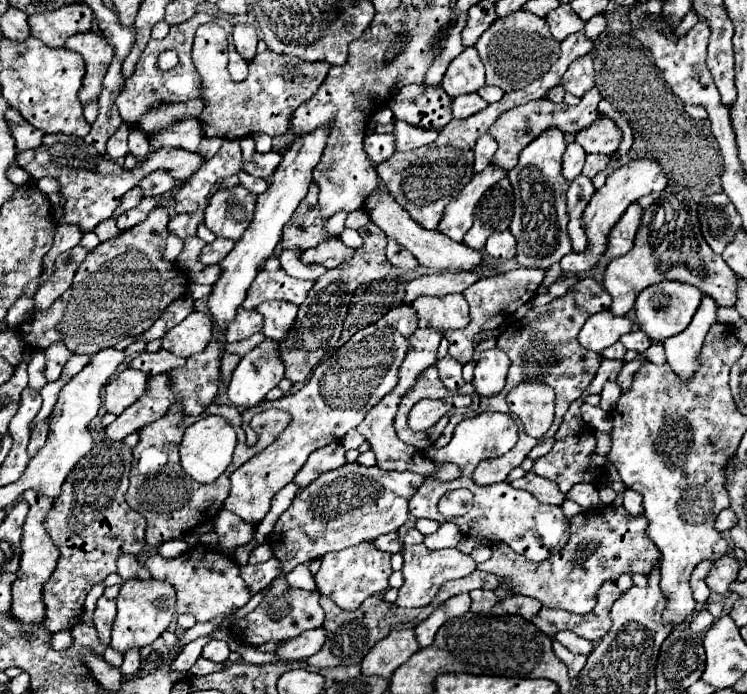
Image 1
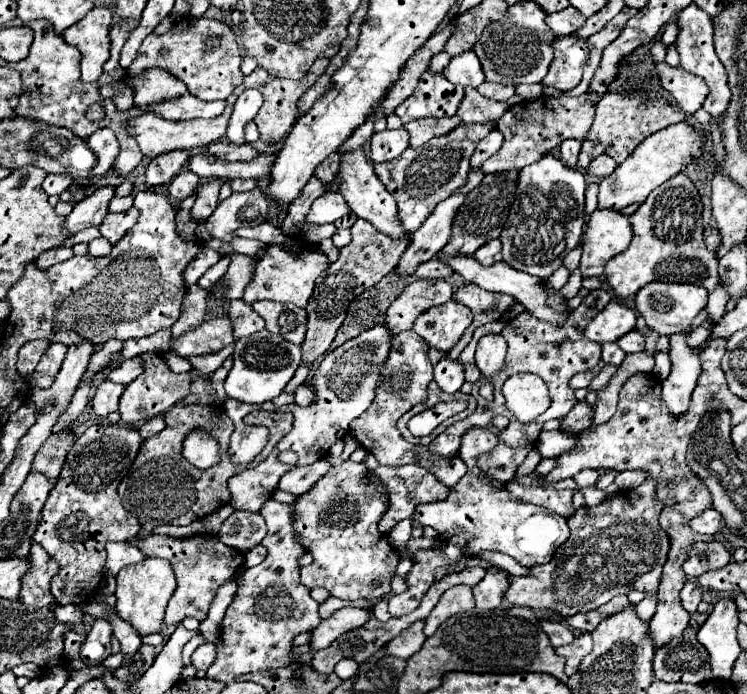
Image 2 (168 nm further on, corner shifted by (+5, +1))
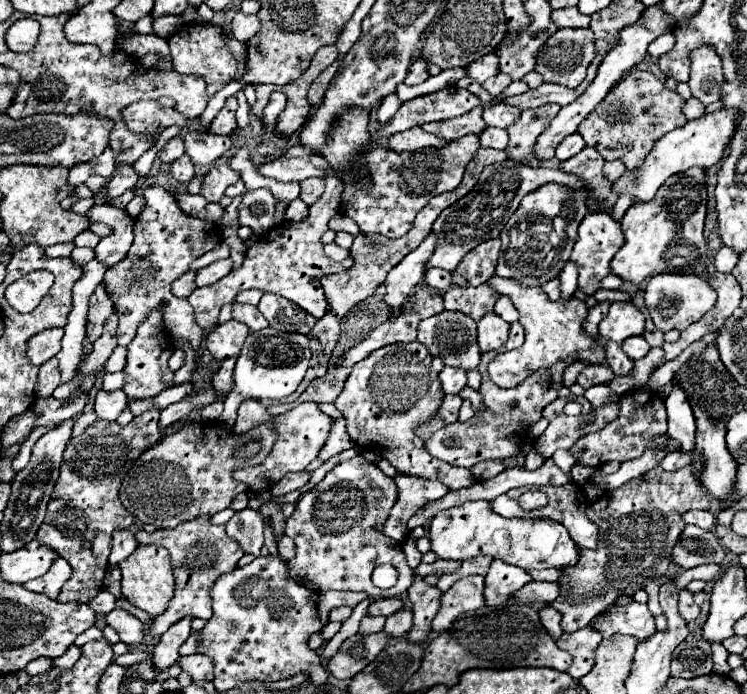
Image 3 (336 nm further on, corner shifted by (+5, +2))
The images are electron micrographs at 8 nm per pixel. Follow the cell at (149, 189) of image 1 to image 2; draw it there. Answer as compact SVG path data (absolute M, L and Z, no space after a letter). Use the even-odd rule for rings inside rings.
M179 150L179 152L167 152L163 156L157 156L153 158L147 166L145 166L145 184L149 188L159 188L159 186L165 186L169 184L179 172L181 168L185 166L189 158L189 152L187 150Z

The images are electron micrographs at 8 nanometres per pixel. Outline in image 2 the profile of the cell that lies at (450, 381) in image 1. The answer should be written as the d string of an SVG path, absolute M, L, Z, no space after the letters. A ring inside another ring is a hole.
M443 356L435 364L435 382L447 394L457 392L463 386L463 382L465 382L465 378L463 378L463 366L459 362Z

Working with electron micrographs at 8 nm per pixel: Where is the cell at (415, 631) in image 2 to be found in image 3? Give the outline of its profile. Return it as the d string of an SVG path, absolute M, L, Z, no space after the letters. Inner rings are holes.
M415 581L407 591L407 601L413 605L415 625L407 633L407 639L413 643L425 643L425 637L431 627L431 619L439 609L441 589L437 585L429 585L427 581Z

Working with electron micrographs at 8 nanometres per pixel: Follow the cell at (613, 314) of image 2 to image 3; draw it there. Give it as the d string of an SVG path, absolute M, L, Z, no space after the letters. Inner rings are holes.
M611 303L609 313L599 323L599 333L603 339L623 343L627 337L643 335L645 317L633 303Z

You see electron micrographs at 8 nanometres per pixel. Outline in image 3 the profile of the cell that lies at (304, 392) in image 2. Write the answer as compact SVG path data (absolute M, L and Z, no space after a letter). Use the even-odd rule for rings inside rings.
M320 403L318 406L321 411L333 418L333 425L335 425L335 427L331 427L331 433L329 433L329 439L325 441L325 447L321 447L321 451L317 455L319 461L327 461L327 459L331 459L337 453L355 447L355 443L347 435L347 431L345 431L345 419L343 419L343 415L337 410L335 405Z

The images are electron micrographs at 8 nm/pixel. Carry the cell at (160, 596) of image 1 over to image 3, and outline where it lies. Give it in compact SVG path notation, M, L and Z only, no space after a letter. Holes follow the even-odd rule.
M139 545L133 555L129 555L123 563L119 563L123 571L123 595L135 607L147 611L151 617L159 615L167 609L171 595L175 591L175 579L171 575L171 561L165 547L157 545Z

